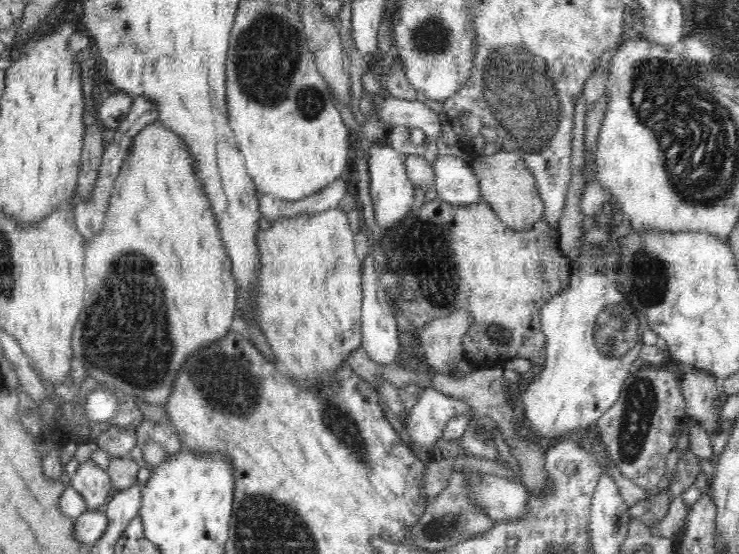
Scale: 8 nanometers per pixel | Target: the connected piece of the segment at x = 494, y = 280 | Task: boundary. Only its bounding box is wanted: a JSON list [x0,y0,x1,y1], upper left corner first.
[380,198,573,371]

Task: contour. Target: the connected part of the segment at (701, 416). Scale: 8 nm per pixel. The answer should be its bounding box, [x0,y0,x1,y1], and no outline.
[679,368,721,433]

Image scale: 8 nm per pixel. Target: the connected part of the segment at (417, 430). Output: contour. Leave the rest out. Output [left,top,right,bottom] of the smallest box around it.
[404,388,468,448]

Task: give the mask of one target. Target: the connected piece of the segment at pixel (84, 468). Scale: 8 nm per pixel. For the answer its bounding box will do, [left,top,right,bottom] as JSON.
[71,459,112,511]

